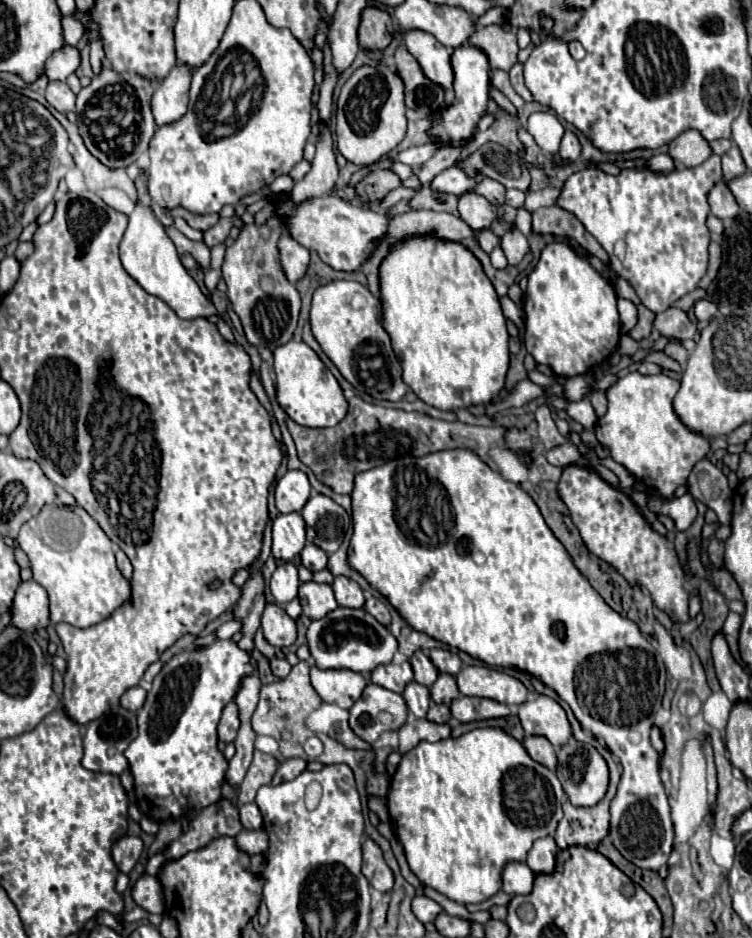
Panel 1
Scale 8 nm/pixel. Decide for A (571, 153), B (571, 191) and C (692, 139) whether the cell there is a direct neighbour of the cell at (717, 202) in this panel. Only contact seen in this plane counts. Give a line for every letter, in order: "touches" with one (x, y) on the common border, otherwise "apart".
A: apart
B: touches (709, 193)
C: apart

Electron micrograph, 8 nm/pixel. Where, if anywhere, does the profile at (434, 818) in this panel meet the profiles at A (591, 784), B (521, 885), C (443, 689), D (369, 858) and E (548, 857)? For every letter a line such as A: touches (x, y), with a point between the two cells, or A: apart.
A: touches (560, 784)
B: touches (504, 868)
C: apart
D: apart
E: touches (533, 845)

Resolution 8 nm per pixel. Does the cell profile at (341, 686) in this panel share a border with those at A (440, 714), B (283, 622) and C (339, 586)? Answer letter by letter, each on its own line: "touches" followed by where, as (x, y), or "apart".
A: apart
B: apart
C: apart

